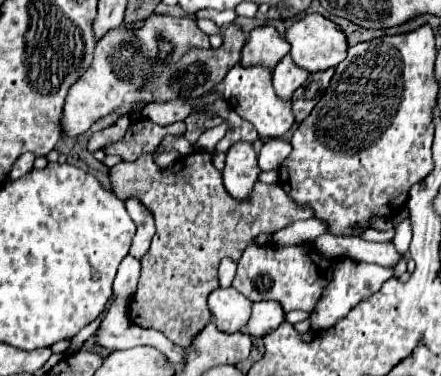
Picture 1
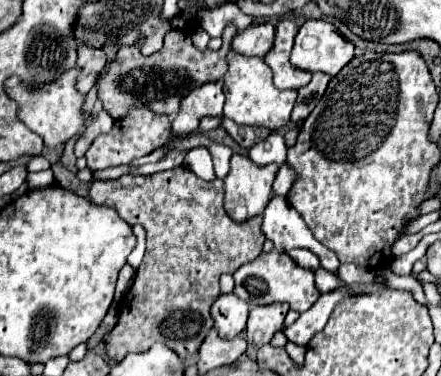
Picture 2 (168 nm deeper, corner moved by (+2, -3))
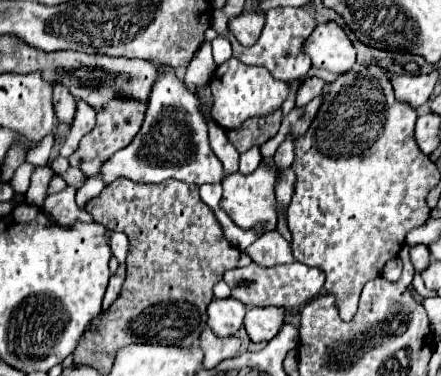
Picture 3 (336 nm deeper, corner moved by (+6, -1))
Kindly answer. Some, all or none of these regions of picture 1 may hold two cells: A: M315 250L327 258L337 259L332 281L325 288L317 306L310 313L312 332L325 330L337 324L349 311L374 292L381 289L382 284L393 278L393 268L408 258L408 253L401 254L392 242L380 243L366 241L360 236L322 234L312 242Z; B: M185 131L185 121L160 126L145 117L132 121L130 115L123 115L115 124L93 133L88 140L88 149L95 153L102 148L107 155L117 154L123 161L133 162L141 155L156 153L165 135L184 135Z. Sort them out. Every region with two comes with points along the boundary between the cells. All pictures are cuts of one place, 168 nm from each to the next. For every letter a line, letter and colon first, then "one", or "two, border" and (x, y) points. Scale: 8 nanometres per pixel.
A: two, border (336, 258), (348, 255), (357, 262), (371, 262), (379, 266), (393, 267)
B: two, border (132, 121), (121, 138), (109, 143), (104, 149)

